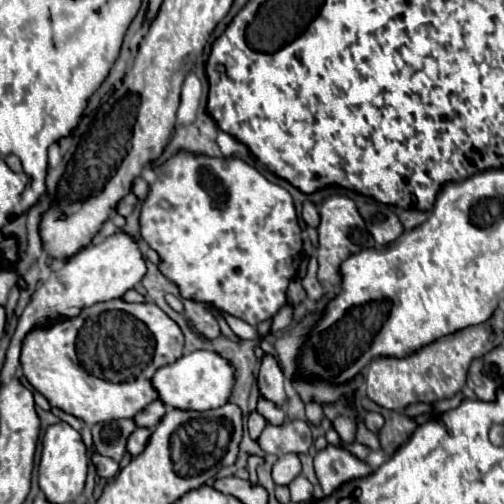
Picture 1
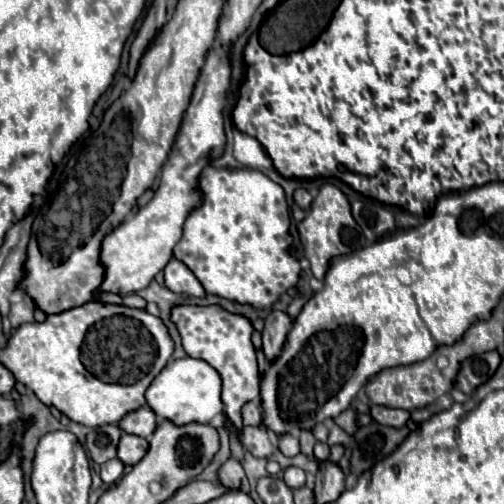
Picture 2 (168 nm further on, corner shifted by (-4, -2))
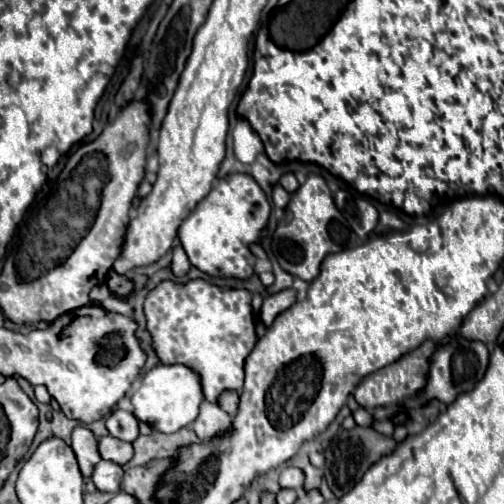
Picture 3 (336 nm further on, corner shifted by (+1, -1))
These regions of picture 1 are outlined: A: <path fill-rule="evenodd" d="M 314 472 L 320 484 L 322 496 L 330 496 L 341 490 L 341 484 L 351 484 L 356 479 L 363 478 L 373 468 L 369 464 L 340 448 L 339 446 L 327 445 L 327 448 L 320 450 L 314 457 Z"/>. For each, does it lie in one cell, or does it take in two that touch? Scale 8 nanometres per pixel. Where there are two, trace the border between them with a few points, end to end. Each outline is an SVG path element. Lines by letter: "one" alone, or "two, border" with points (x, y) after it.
A: one

